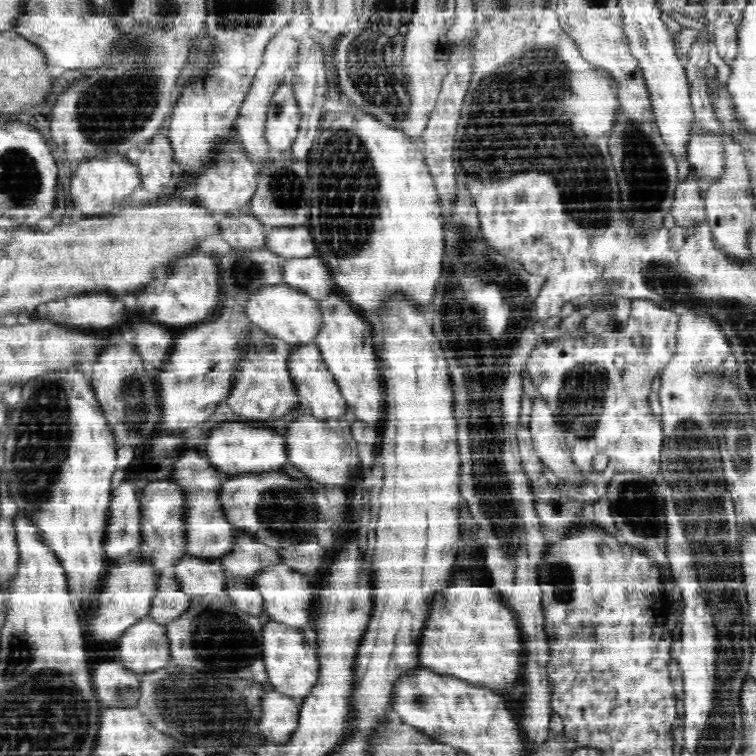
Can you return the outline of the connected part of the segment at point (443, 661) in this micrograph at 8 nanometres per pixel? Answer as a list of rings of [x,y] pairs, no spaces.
[[[454,580],[450,588],[442,590],[438,594],[442,610],[434,610],[430,613],[430,624],[423,632],[421,642],[422,664],[423,668],[430,668],[432,672],[438,674],[450,674],[480,686],[486,686],[487,689],[498,688],[499,693],[503,693],[504,688],[512,688],[520,672],[524,670],[524,644],[522,644],[522,632],[518,628],[516,614],[502,604],[500,596],[486,584],[474,584],[468,580]]]

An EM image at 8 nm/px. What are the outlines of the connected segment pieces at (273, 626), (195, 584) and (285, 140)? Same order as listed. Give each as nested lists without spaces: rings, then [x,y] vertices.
[[[269,621],[263,630],[264,663],[273,690],[297,700],[304,700],[316,686],[320,676],[319,646],[310,644],[301,630]]]
[[[186,555],[180,559],[177,568],[176,573],[182,588],[194,597],[220,594],[228,588],[228,572],[222,557],[202,558]]]
[[[280,86],[272,98],[266,124],[266,140],[272,148],[286,150],[292,146],[298,132],[300,112],[290,86]]]

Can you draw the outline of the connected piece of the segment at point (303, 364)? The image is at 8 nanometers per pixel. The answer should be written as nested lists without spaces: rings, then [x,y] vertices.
[[[315,343],[299,344],[289,362],[299,398],[308,412],[317,419],[342,419],[349,411],[347,400],[340,392],[334,373],[328,368],[320,347]]]

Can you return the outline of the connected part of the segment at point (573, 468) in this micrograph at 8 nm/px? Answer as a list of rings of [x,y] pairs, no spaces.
[[[537,394],[537,399],[534,399],[532,414],[530,432],[532,432],[534,448],[540,460],[560,480],[570,482],[570,486],[574,486],[578,482],[578,486],[582,488],[582,484],[584,484],[582,470],[574,464],[574,460],[568,460],[570,454],[566,454],[566,442],[562,446],[556,436],[553,412],[548,405],[544,404],[539,394]]]

